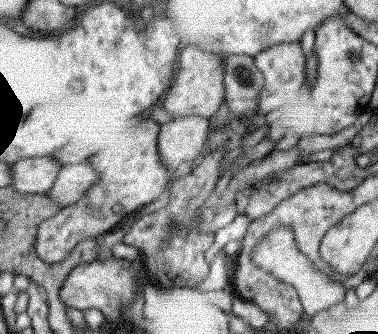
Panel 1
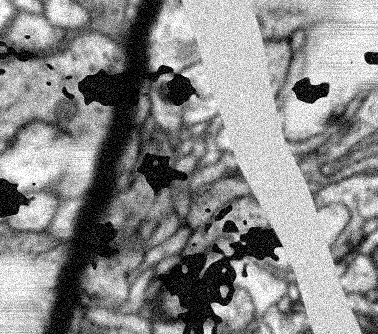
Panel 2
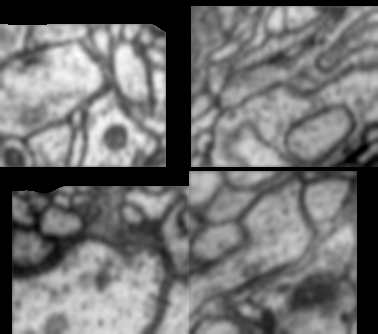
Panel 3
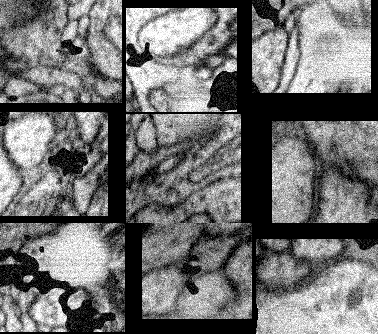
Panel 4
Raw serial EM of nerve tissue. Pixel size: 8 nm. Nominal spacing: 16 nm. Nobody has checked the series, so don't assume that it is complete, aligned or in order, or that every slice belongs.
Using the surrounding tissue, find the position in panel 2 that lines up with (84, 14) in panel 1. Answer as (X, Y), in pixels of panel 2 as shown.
(72, 38)

